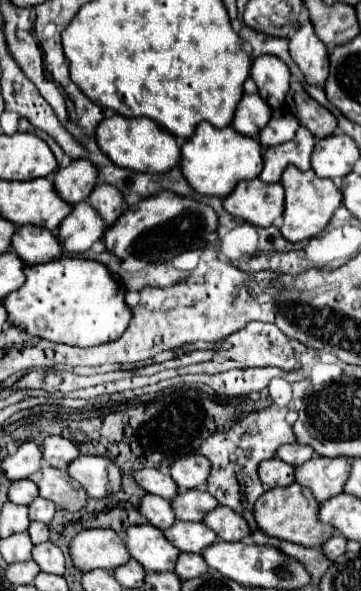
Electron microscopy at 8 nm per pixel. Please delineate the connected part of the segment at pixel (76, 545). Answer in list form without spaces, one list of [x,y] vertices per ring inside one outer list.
[[[110,528],[84,530],[70,542],[70,556],[74,566],[82,572],[94,568],[114,570],[116,564],[126,564],[130,560],[128,550],[124,548],[124,538]]]

